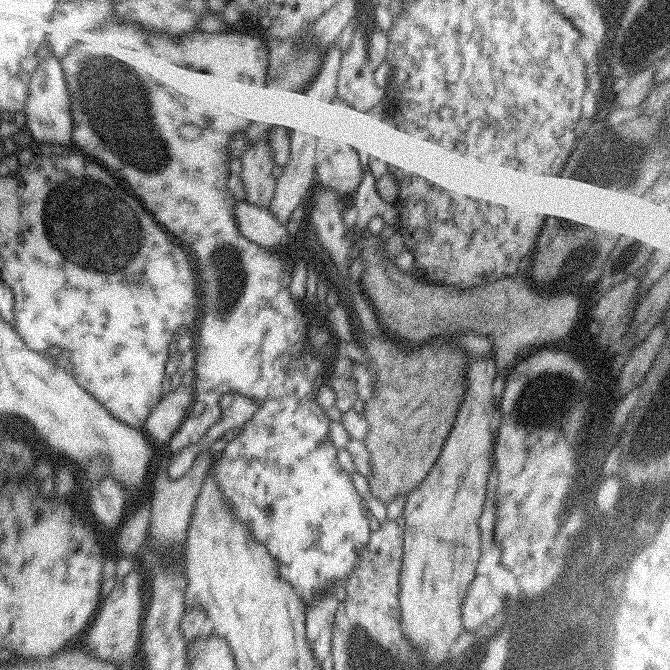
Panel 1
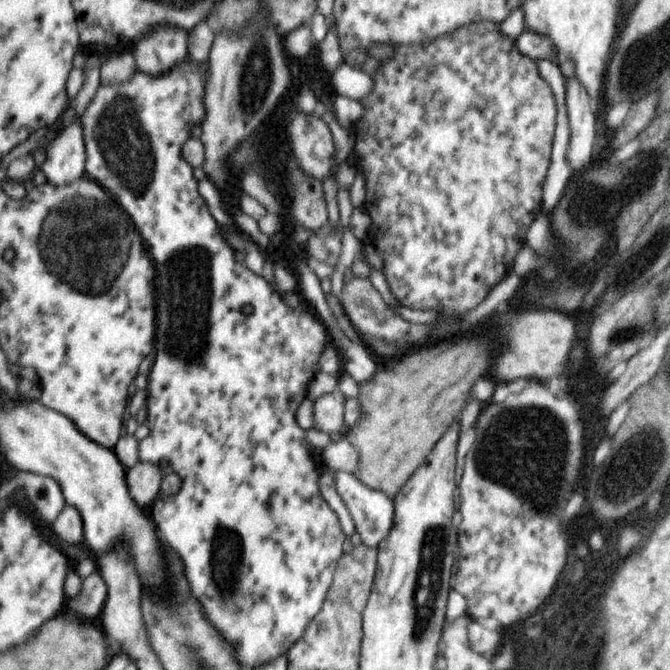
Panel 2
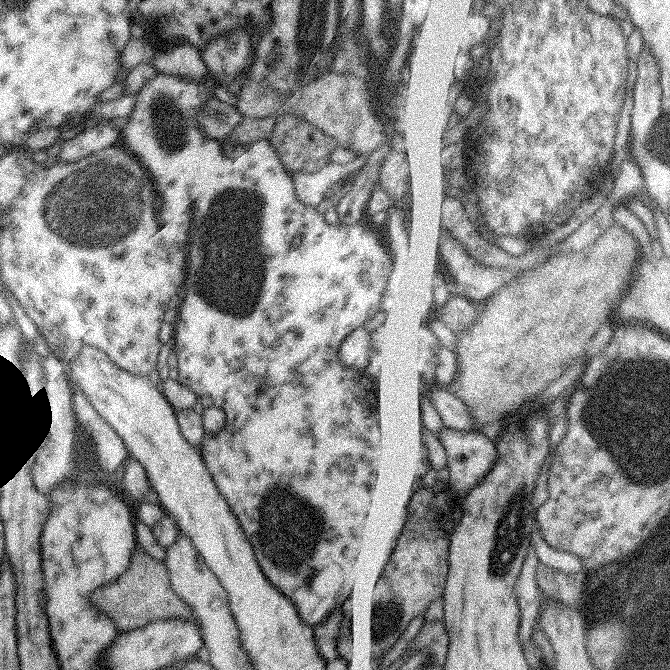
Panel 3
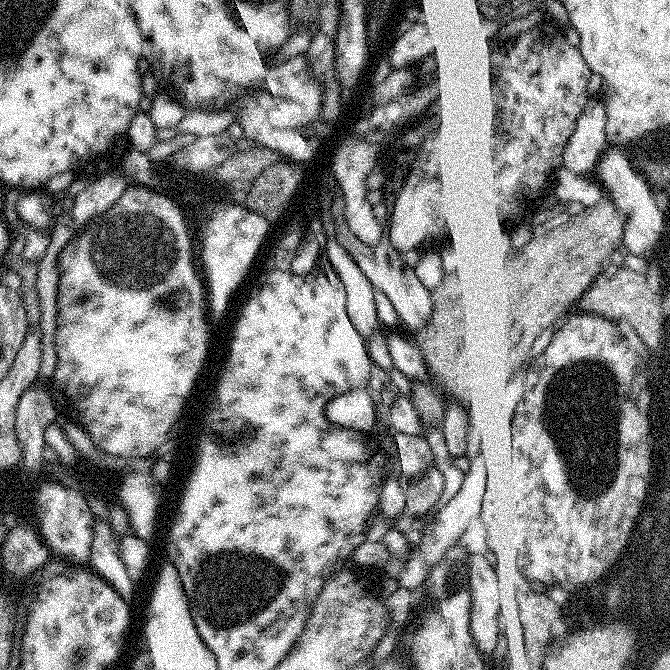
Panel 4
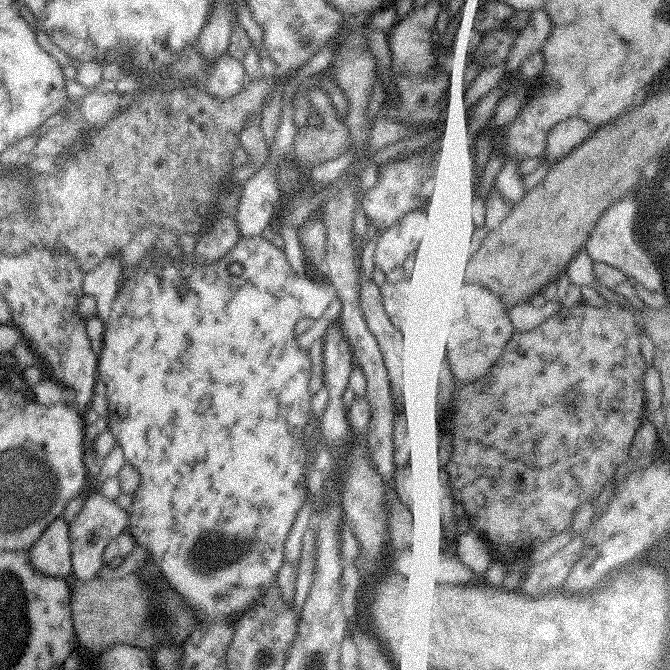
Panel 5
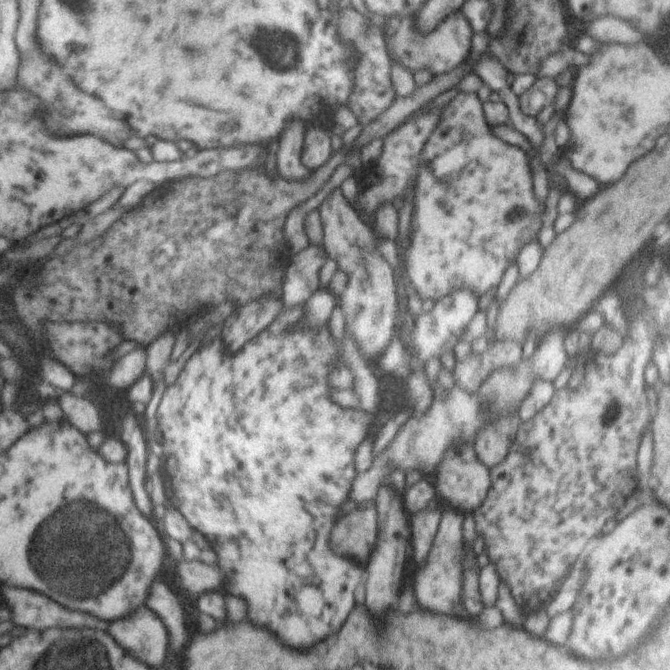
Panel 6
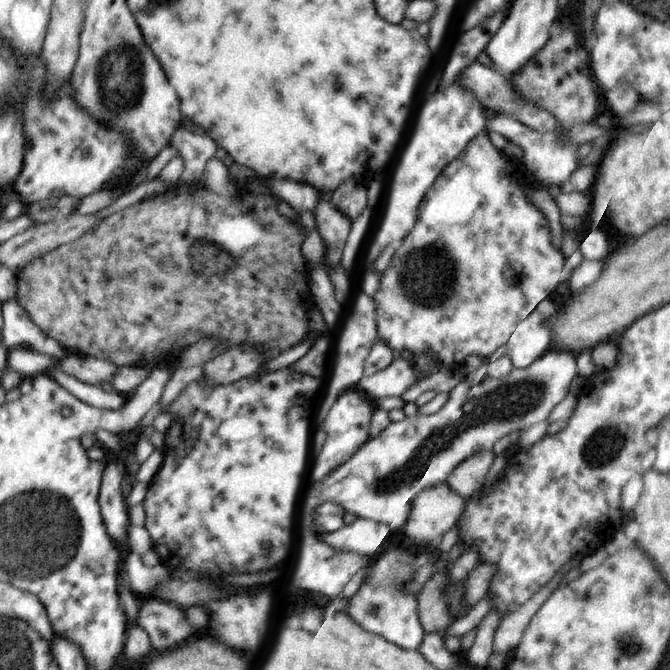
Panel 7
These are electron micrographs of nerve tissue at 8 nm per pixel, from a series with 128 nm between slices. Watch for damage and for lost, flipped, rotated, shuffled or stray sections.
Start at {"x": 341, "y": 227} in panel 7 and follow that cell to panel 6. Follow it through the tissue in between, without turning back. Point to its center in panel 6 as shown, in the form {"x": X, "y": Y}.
{"x": 288, "y": 151}

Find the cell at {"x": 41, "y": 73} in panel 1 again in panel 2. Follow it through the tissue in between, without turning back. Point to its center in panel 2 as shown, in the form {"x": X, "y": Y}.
{"x": 66, "y": 161}

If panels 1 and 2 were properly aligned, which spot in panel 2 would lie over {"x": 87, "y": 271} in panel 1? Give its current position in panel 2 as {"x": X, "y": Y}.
{"x": 68, "y": 286}

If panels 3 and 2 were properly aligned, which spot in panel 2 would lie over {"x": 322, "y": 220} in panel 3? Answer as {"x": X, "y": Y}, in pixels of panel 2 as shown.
{"x": 267, "y": 280}

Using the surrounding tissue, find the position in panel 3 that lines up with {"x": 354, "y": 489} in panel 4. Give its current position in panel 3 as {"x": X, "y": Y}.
{"x": 365, "y": 424}

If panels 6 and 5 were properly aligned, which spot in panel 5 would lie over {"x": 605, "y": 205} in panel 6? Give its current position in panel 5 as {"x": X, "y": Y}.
{"x": 592, "y": 149}

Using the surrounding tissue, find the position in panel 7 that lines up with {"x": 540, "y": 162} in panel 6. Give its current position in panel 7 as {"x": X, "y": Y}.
{"x": 548, "y": 224}

